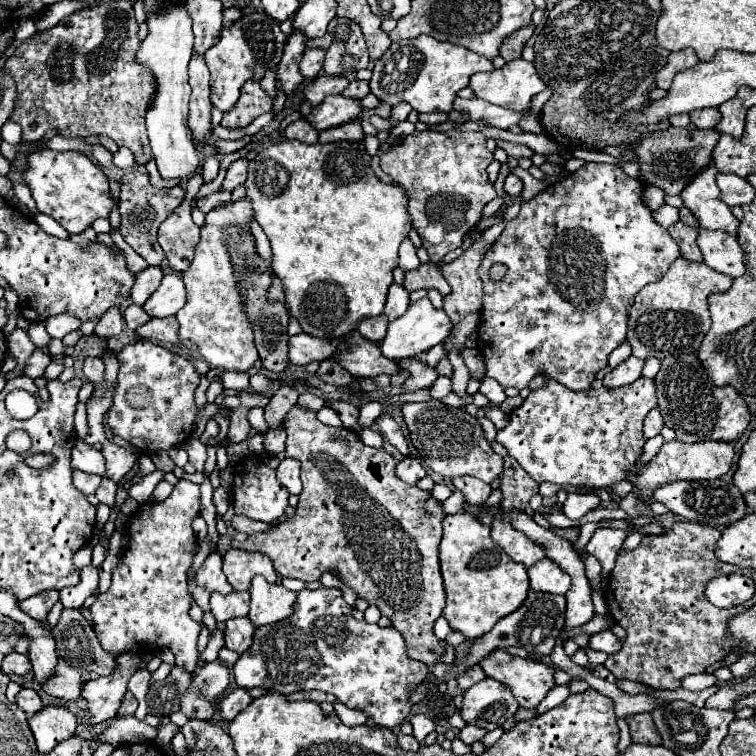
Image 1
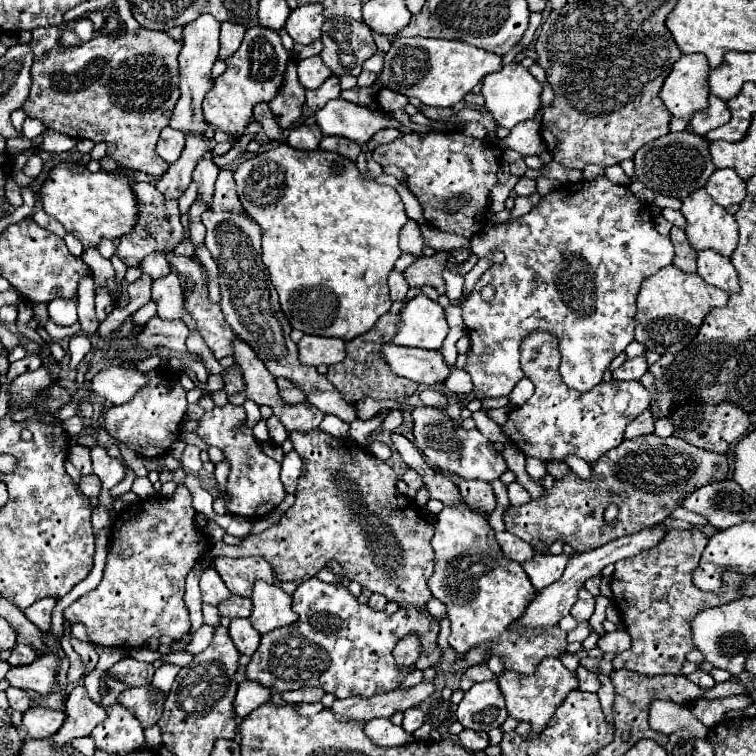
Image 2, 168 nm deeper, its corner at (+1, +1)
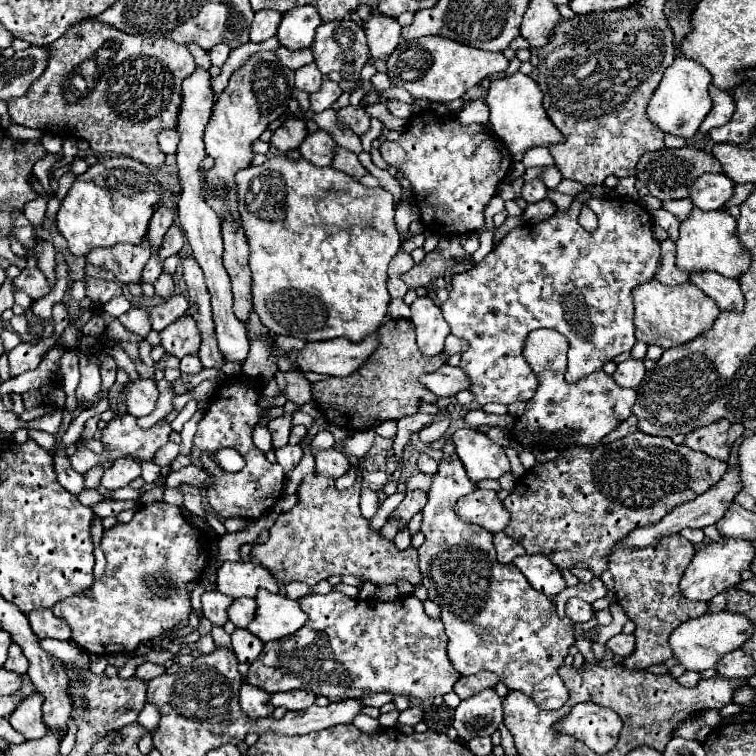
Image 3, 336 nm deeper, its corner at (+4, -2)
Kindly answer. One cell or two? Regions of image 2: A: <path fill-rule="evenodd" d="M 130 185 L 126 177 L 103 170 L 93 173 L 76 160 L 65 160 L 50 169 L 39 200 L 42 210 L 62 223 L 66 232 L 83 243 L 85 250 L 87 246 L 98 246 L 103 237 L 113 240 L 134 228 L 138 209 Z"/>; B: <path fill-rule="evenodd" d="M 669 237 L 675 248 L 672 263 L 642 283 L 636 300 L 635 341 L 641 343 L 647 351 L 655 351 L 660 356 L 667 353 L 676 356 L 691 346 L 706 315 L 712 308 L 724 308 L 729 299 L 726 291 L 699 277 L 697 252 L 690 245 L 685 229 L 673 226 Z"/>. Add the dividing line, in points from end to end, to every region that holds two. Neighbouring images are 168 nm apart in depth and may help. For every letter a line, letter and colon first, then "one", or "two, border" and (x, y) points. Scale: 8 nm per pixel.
A: one
B: two, border (670, 264), (686, 272), (696, 272)

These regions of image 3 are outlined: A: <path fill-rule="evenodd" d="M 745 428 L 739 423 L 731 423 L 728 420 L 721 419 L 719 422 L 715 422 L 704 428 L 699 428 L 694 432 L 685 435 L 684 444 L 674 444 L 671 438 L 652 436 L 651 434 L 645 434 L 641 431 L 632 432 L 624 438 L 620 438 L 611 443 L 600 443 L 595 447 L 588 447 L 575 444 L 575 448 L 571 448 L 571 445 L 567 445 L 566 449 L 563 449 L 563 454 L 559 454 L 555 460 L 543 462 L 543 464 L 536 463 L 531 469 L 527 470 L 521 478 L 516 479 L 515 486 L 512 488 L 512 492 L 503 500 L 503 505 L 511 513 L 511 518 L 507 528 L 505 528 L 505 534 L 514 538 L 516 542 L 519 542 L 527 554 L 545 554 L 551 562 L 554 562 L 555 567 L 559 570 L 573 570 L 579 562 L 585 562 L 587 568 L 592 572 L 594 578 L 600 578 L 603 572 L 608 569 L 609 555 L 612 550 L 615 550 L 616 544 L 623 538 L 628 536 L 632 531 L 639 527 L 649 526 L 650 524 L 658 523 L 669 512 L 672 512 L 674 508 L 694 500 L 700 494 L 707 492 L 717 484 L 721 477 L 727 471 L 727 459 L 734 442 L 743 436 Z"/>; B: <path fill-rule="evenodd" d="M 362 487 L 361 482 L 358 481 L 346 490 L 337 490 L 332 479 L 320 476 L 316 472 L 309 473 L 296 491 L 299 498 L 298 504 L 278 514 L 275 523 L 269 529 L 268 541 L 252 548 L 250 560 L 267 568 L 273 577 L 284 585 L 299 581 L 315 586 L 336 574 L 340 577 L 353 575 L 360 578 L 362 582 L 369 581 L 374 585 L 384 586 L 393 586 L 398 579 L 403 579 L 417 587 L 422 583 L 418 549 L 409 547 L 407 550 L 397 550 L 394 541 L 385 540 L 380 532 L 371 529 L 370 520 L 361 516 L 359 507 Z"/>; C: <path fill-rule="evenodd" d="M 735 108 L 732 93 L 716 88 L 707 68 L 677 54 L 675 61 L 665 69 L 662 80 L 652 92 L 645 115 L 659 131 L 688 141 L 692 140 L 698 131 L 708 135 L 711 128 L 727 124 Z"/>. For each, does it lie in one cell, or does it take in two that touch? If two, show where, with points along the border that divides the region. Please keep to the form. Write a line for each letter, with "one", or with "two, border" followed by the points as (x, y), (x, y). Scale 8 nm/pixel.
A: two, border (685, 445), (702, 451), (714, 459), (721, 459), (725, 462)
B: one
C: two, border (711, 82), (708, 85), (707, 91), (712, 105), (702, 119), (698, 130)

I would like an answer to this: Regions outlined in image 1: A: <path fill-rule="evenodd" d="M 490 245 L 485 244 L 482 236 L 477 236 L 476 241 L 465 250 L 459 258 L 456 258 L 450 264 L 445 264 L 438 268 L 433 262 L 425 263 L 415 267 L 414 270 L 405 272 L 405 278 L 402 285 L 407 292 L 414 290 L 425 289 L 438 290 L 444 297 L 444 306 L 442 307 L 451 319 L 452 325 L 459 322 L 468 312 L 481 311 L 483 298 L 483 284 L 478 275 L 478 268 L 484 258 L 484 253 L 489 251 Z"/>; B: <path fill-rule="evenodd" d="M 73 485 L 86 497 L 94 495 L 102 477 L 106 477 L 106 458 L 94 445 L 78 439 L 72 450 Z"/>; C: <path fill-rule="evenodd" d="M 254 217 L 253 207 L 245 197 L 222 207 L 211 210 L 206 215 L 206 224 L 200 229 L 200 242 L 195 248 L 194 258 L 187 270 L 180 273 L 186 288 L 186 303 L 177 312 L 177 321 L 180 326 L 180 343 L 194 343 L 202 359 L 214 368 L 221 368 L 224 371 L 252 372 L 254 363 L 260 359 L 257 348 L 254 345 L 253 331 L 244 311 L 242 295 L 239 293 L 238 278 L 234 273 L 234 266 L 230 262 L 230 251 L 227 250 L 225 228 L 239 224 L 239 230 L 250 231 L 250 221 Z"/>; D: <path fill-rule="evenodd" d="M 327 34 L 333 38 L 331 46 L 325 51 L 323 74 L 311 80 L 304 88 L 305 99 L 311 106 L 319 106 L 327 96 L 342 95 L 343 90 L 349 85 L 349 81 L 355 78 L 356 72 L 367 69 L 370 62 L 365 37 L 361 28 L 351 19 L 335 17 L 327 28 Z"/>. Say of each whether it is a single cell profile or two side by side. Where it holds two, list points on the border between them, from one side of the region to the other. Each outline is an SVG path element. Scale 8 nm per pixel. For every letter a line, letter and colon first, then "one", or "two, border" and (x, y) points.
A: two, border (440, 269), (444, 279), (451, 288), (450, 292), (444, 297)
B: two, border (73, 471), (77, 469), (101, 477)
C: one
D: two, border (323, 73), (326, 72), (335, 76), (342, 75), (350, 79)

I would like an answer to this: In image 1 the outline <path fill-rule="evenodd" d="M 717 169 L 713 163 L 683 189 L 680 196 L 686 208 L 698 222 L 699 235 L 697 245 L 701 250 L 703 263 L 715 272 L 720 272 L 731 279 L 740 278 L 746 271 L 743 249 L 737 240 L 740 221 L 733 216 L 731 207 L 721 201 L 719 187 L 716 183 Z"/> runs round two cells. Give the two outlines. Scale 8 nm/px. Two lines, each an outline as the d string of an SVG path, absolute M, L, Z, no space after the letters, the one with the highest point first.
M713 163L701 173L697 174L692 182L683 189L680 196L686 208L695 216L698 222L698 229L719 230L731 236L737 237L740 221L733 216L731 207L721 201L719 187L716 183L717 169Z
M719 230L698 231L697 245L706 266L731 279L745 274L745 256L735 236Z

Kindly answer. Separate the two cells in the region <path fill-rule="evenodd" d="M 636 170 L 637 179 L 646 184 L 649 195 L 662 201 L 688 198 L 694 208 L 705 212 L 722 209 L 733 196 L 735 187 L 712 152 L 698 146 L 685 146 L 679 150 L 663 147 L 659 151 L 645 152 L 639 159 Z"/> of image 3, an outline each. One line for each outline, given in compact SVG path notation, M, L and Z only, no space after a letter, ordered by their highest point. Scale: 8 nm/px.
M698 146L681 149L660 148L659 151L645 152L637 164L637 179L646 184L649 195L659 200L676 200L688 198L688 188L703 173L724 173L720 162L709 150L702 150Z
M703 173L689 186L688 200L700 211L719 210L733 196L734 187L735 183L725 173Z

